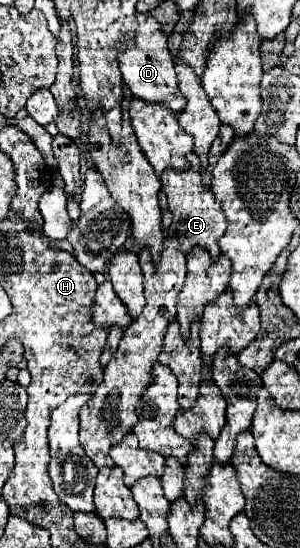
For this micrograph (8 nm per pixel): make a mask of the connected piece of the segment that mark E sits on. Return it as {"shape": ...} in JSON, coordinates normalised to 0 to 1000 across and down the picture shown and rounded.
{"shape":[[[637,305],[630,312],[550,312],[550,319],[537,319],[537,338],[543,338],[543,349],[557,352],[563,385],[577,389],[577,407],[557,418],[557,432],[583,436],[603,447],[603,458],[617,462],[617,469],[637,465],[643,451],[677,451],[710,473],[723,473],[730,465],[723,440],[757,418],[757,400],[730,370],[703,356],[703,349],[677,341],[663,305],[657,308]]]}

